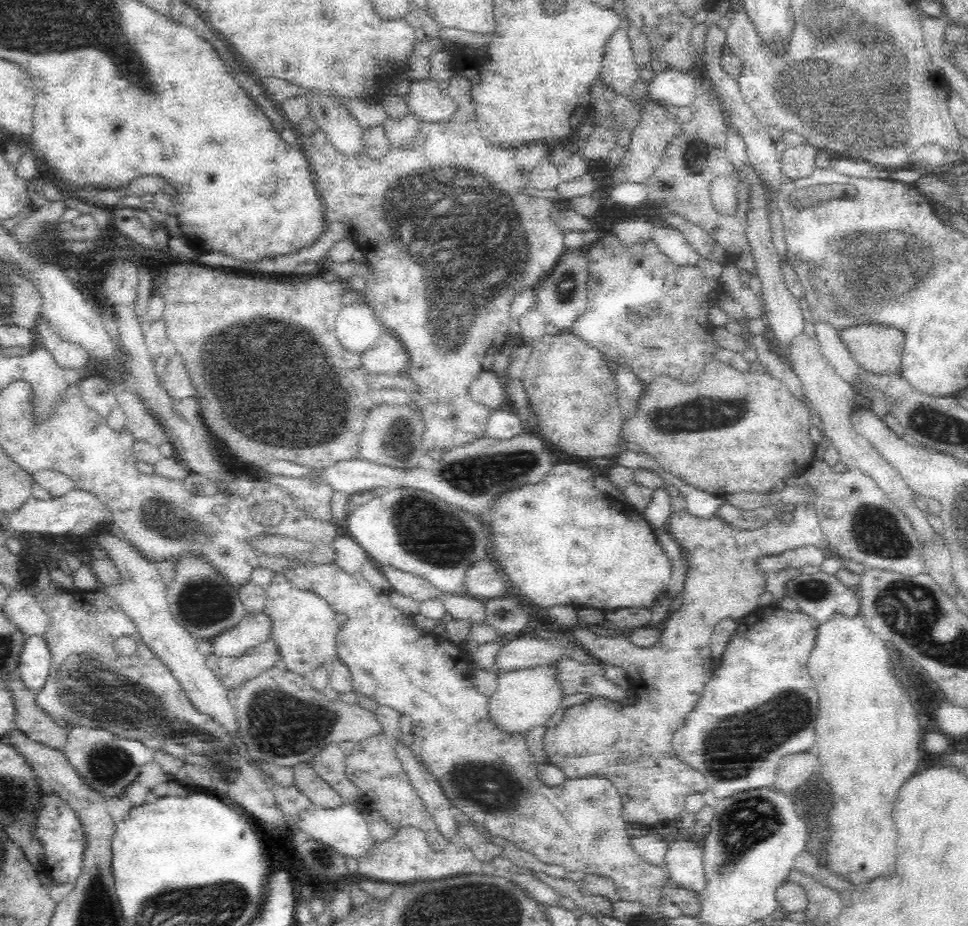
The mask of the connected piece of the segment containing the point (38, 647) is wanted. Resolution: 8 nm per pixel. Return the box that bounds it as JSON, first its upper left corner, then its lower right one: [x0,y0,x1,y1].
[18,636,52,694]

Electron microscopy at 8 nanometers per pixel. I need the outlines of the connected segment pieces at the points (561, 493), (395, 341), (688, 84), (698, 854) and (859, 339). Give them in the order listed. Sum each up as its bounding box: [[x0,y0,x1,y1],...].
[[482,462,674,612],[362,334,412,374],[646,70,698,108],[666,840,704,894],[840,324,906,374]]

